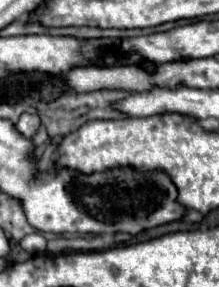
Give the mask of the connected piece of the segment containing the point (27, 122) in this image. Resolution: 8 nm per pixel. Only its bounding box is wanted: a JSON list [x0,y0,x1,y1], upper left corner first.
[16,113,40,137]

